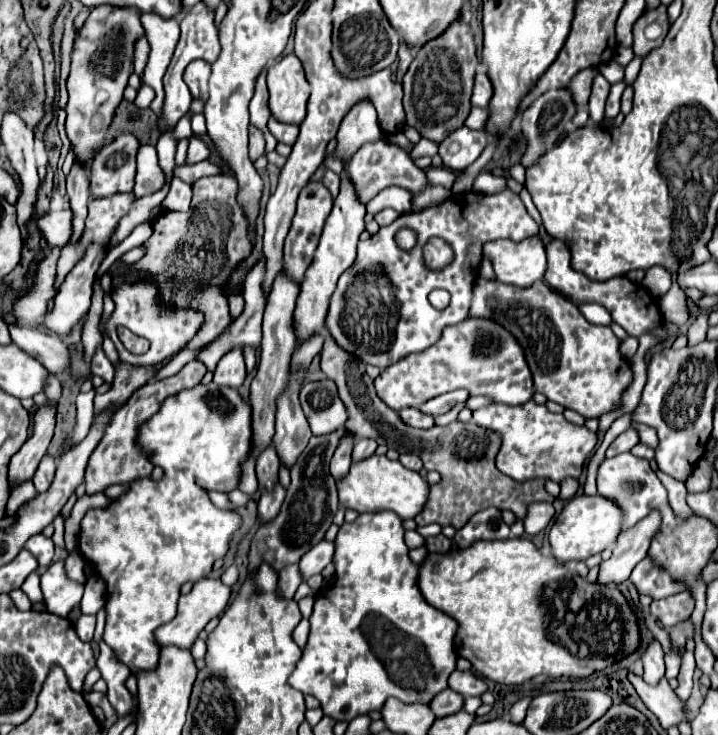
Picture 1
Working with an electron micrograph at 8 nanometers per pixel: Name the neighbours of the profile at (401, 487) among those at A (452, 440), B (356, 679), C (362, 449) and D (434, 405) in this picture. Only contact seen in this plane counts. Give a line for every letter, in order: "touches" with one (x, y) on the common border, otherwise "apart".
A: touches (426, 503)
B: touches (382, 511)
C: touches (363, 458)
D: apart

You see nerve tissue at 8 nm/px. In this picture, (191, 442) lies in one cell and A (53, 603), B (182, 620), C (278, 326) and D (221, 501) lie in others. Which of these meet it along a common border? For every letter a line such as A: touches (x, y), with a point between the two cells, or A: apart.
A: apart
B: apart
C: touches (251, 443)
D: touches (218, 491)

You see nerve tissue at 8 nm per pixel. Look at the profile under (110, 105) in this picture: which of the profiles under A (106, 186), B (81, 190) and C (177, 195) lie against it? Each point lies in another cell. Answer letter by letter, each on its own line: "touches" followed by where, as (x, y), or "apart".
A: touches (96, 155)
B: touches (79, 166)
C: apart

